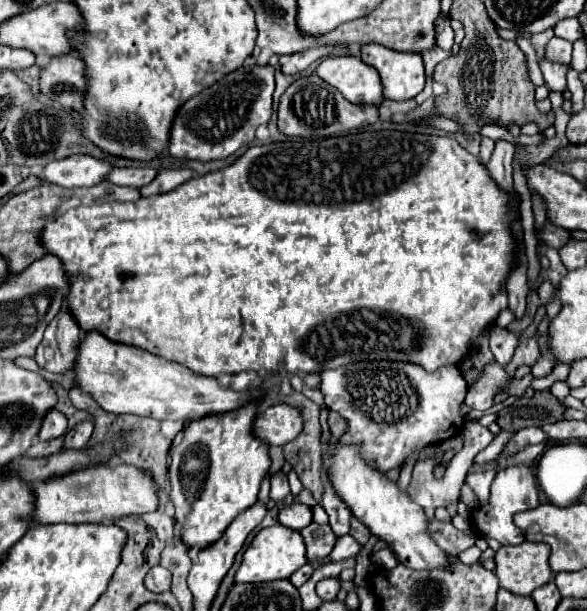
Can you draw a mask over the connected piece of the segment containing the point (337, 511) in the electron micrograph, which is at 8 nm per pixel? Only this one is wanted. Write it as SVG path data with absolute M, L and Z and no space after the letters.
M325 481L325 493L323 493L323 509L329 515L329 525L335 531L337 537L343 537L349 533L349 519L351 511L347 511L347 505L335 495L329 481Z

